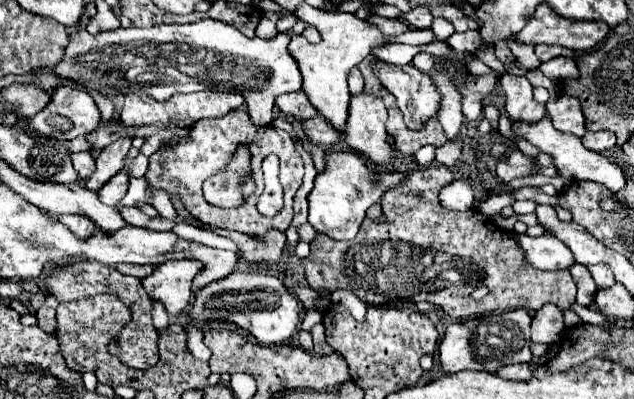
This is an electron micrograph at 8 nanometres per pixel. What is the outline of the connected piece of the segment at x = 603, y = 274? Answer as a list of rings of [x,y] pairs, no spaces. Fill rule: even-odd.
[[[599,264],[599,266],[591,266],[589,270],[591,270],[591,276],[593,276],[593,280],[595,280],[595,284],[597,284],[599,288],[607,288],[607,286],[615,284],[613,272],[609,270],[609,266],[607,266],[607,264]]]

